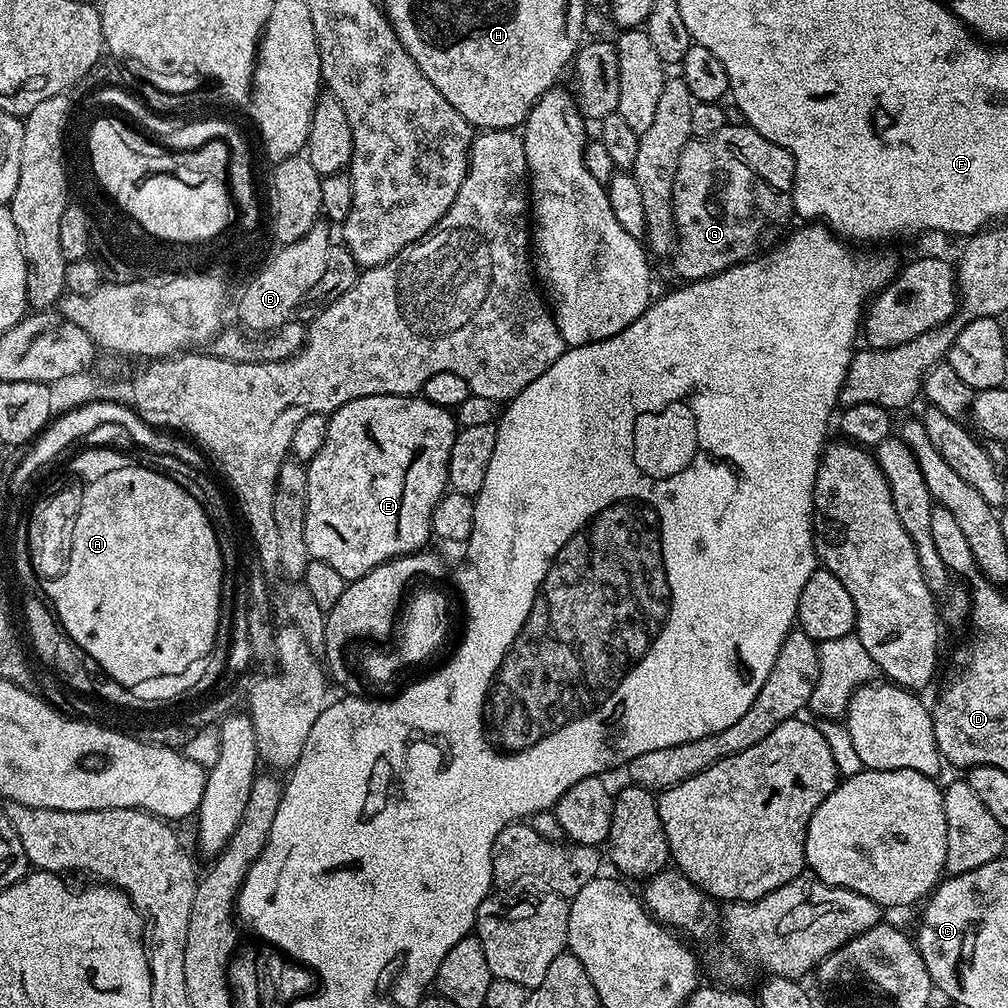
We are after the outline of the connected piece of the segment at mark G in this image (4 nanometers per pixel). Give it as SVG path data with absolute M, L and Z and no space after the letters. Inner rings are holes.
M729 123L722 130L718 130L718 134L697 136L689 140L682 150L682 158L678 158L678 174L674 174L672 195L676 247L670 257L670 263L673 270L681 276L681 281L705 280L771 249L785 235L789 227L788 219L793 219L793 186L792 155L782 146L762 138L762 134L743 123Z

